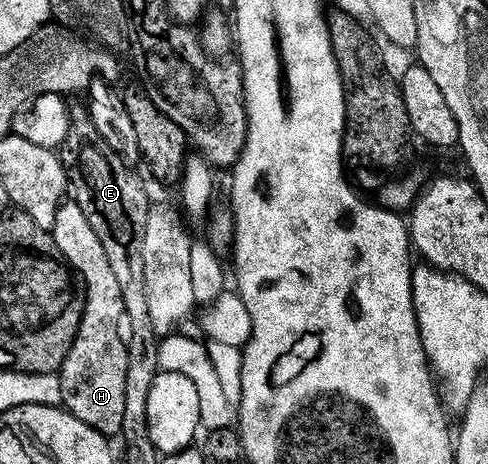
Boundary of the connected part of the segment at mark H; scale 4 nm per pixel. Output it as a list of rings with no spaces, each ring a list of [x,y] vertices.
[[[64,201],[56,208],[50,237],[56,242],[58,249],[62,249],[62,253],[68,258],[69,267],[82,280],[84,288],[82,321],[78,325],[74,345],[70,345],[70,353],[66,353],[66,361],[62,361],[58,372],[60,403],[65,411],[78,417],[78,421],[86,421],[86,425],[90,425],[98,433],[106,437],[119,436],[122,417],[126,413],[128,360],[128,345],[125,336],[120,336],[124,319],[122,289],[114,277],[114,269],[110,267],[106,249],[102,247],[98,233],[90,229],[86,213],[82,213],[76,202]]]

